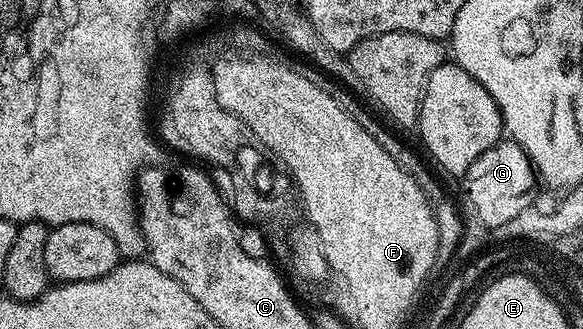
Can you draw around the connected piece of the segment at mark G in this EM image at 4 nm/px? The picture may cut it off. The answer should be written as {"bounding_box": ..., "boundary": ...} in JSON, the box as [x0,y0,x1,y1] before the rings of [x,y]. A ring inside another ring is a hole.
{"bounding_box":[462,138,538,230],"boundary":[[[510,138],[501,139],[496,147],[486,150],[471,164],[462,177],[464,192],[468,195],[468,204],[472,207],[475,219],[489,230],[497,230],[510,219],[517,217],[530,204],[528,195],[532,187],[538,184],[532,160]]]}

